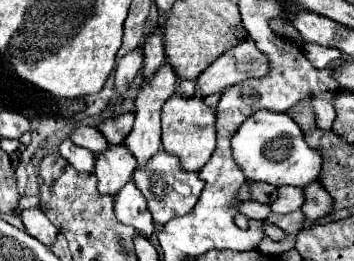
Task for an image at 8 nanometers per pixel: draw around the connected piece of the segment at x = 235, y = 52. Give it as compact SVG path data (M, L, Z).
M244 40L232 50L224 52L198 76L196 92L200 96L224 92L246 78L260 78L264 72L268 72L266 56L254 46L252 40Z

